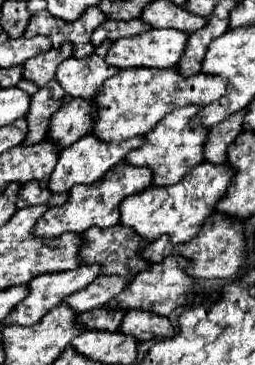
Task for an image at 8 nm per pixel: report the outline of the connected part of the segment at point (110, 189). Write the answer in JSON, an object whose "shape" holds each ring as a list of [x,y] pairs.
{"shape":[[[122,161],[122,165],[114,165],[114,169],[110,169],[110,173],[106,173],[106,177],[102,177],[102,181],[96,181],[94,185],[76,185],[74,189],[70,189],[68,201],[64,205],[48,209],[42,215],[42,219],[34,225],[34,235],[58,237],[62,233],[84,233],[92,225],[98,225],[98,227],[118,225],[120,223],[120,203],[126,197],[144,191],[146,187],[150,187],[150,183],[152,183],[152,169],[126,165]]]}

